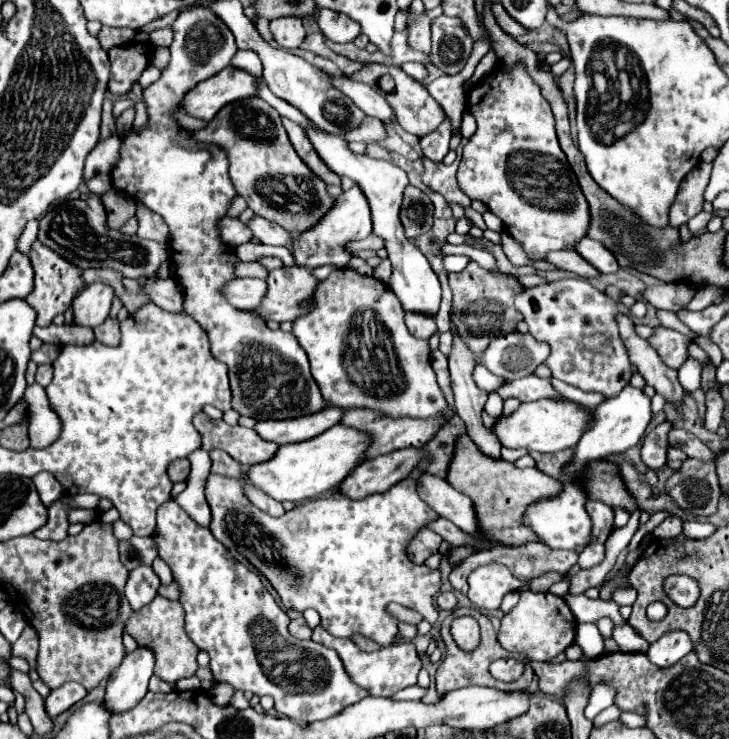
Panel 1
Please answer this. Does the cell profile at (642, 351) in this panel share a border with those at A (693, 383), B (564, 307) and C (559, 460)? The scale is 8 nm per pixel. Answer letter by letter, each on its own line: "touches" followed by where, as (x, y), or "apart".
A: touches (679, 381)
B: touches (622, 340)
C: apart

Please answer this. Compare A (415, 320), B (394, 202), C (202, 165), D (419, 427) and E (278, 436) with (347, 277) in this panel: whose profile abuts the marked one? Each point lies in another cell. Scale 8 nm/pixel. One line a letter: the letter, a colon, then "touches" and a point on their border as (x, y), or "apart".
A: touches (410, 331)
B: touches (397, 297)
C: touches (309, 368)
D: touches (396, 416)
E: touches (336, 407)

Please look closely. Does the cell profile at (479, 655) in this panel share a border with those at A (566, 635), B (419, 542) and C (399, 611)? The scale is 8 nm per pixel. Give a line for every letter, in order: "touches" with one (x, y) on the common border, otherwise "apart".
A: touches (506, 649)
B: apart
C: apart

